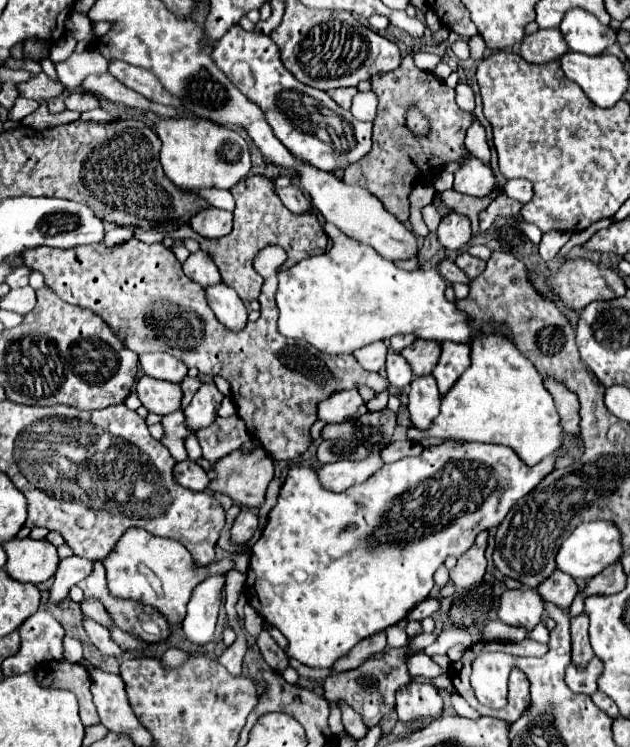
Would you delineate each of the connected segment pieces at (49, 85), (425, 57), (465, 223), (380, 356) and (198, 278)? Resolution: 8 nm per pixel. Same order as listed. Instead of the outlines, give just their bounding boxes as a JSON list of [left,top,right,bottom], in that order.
[[17,73,63,101],[413,51,441,71],[437,211,471,249],[353,341,387,371],[183,251,221,287]]

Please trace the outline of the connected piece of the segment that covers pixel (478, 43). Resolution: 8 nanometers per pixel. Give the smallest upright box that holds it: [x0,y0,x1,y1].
[469,35,485,59]

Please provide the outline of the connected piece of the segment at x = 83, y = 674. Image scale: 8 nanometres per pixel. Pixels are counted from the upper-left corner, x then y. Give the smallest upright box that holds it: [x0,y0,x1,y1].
[35,661,99,727]

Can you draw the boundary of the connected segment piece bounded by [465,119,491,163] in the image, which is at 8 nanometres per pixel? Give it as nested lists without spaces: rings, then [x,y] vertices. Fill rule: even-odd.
[[[475,119],[471,123],[471,127],[467,129],[467,139],[465,139],[465,147],[469,151],[473,151],[475,157],[479,157],[481,161],[489,163],[489,145],[487,145],[487,139],[485,139],[485,127]]]

